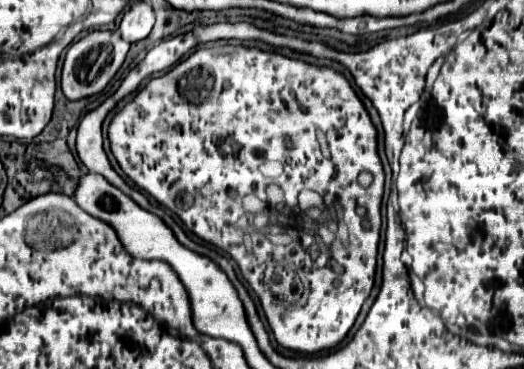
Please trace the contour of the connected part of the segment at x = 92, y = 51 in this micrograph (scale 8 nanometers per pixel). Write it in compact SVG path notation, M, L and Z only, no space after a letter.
M96 29L72 43L66 51L64 57L64 67L62 67L62 91L68 99L76 101L88 95L100 93L108 81L114 77L114 73L120 69L120 65L126 59L126 53L130 49L130 43L126 43L118 31L110 29Z

